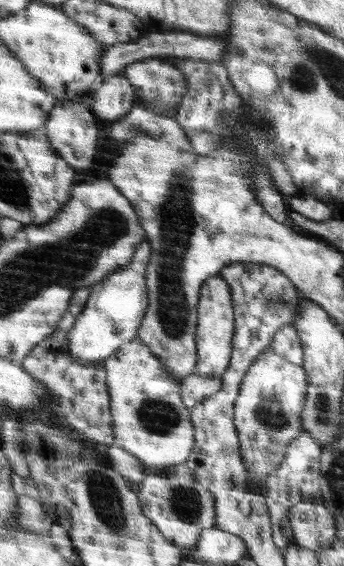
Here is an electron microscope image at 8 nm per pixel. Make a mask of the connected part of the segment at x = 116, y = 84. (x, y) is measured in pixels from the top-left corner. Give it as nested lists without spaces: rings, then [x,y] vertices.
[[[126,73],[116,75],[103,82],[95,92],[94,111],[106,121],[121,121],[138,104],[140,95]]]

